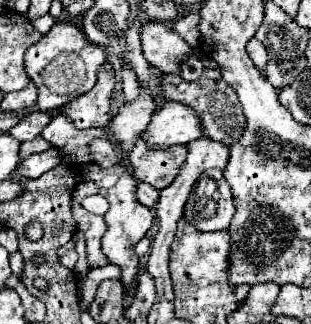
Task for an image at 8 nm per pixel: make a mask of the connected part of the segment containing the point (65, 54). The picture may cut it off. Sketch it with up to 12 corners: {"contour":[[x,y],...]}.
{"contour":[[76,23],[24,53],[36,107],[54,111],[90,91],[104,51]]}

